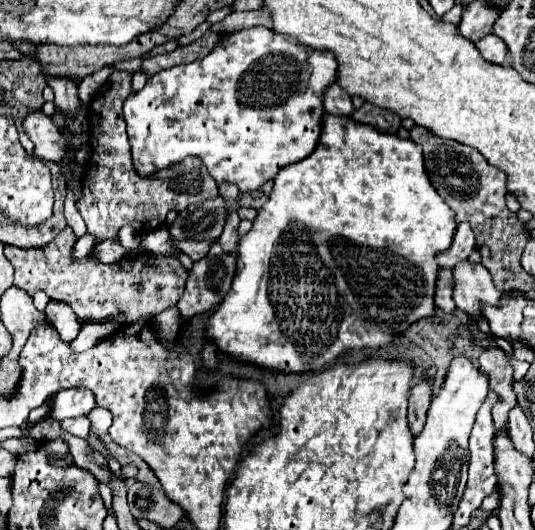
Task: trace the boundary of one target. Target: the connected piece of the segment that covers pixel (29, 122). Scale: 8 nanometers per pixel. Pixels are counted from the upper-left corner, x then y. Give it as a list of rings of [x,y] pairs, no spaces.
[[[41,110],[27,112],[23,118],[23,128],[35,144],[33,156],[49,162],[59,162],[65,156],[65,138],[61,130]]]

